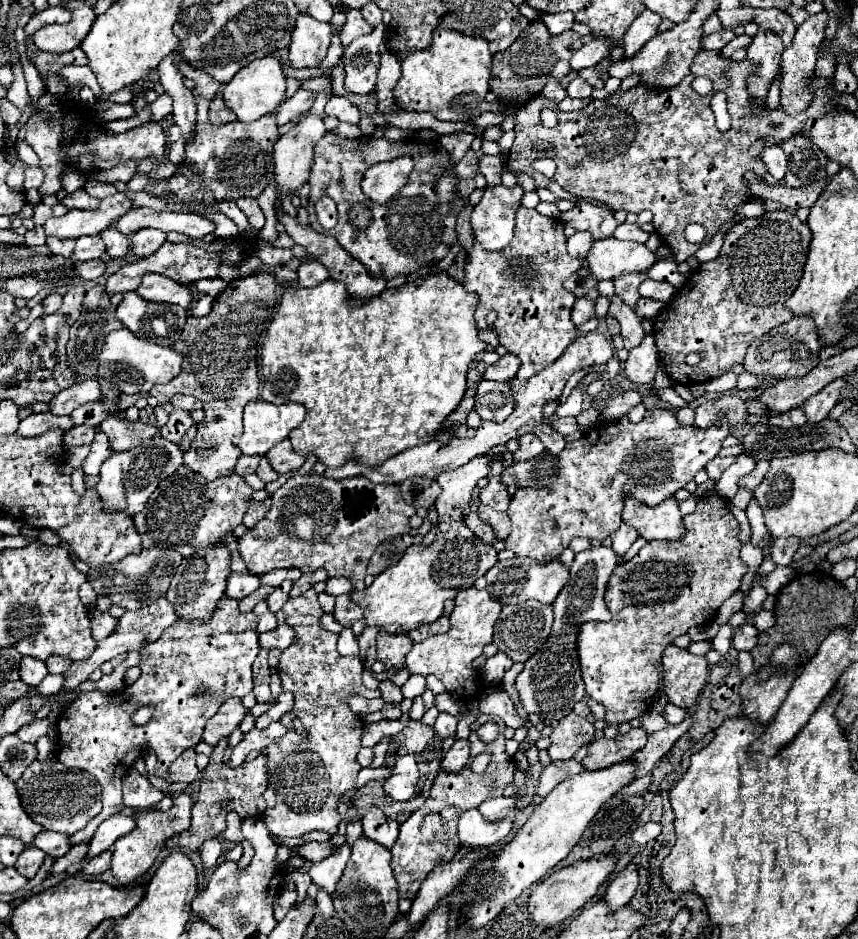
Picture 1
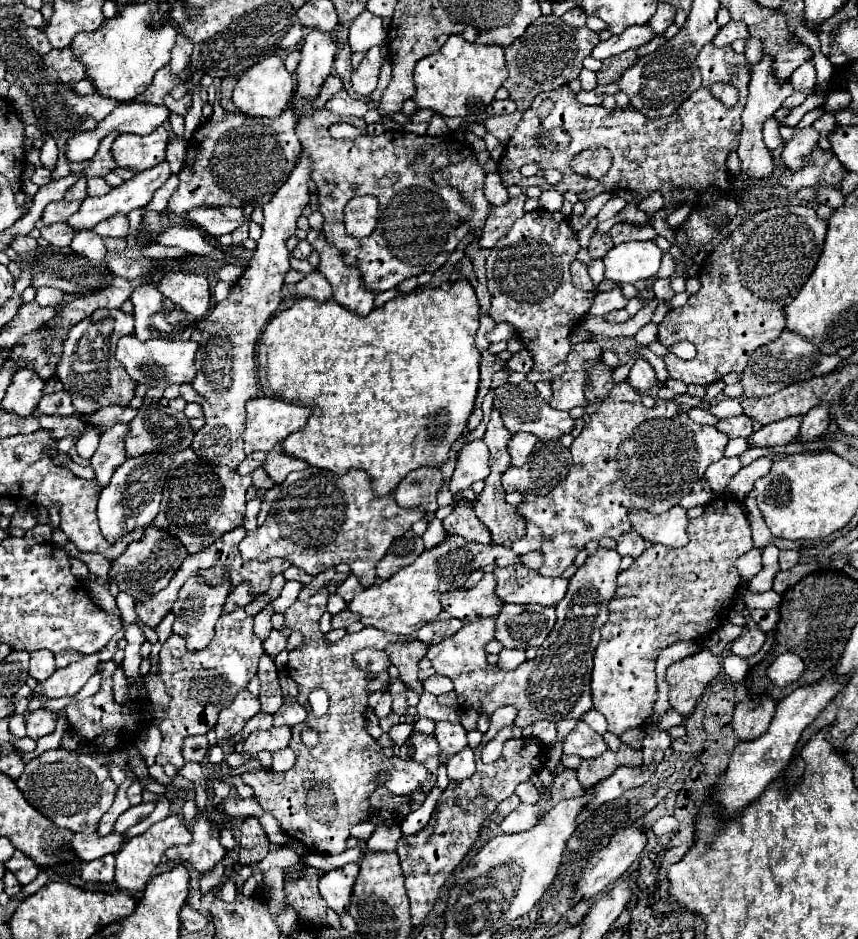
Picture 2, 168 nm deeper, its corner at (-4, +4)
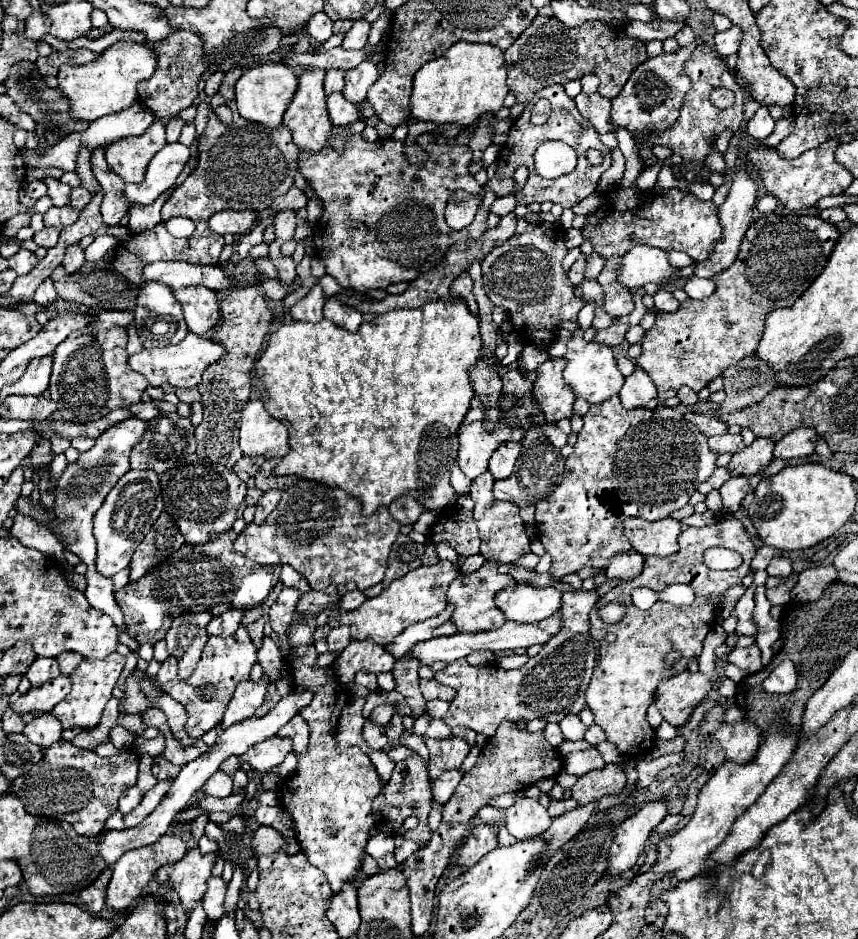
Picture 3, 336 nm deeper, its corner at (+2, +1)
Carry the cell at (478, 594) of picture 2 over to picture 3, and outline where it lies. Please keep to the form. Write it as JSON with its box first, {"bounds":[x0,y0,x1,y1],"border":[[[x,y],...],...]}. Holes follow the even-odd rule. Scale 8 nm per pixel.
{"bounds":[448,561,518,633],"border":[[[486,561],[478,571],[470,575],[458,575],[448,589],[448,605],[454,605],[454,613],[450,621],[456,625],[460,633],[480,633],[502,627],[506,619],[494,605],[494,595],[512,583],[518,581],[514,581],[510,575],[500,575],[496,561]]]}

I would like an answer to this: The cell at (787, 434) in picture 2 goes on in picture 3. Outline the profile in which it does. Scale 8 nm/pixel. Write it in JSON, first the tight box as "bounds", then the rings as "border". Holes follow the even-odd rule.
{"bounds":[728,437,774,477],"border":[[[758,437],[750,447],[746,447],[744,451],[732,455],[732,461],[728,463],[730,475],[732,477],[756,475],[762,467],[770,465],[772,451],[774,451],[774,441]]]}

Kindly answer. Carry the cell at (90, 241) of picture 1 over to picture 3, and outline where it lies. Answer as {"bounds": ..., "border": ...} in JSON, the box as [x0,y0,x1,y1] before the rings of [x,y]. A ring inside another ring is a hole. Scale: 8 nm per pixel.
{"bounds":[62,245,84,273],"border":[[[70,245],[66,249],[66,255],[64,255],[62,265],[64,265],[64,271],[76,273],[84,265],[84,249],[80,245]]]}

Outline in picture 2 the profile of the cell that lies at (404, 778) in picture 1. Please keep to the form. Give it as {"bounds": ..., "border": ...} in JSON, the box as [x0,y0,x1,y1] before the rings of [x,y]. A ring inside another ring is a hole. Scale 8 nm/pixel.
{"bounds":[246,588,428,854],"border":[[[322,588],[318,594],[310,596],[310,600],[300,602],[296,600],[286,612],[286,626],[292,630],[300,630],[304,634],[304,642],[288,652],[288,674],[300,688],[300,702],[308,708],[308,694],[314,688],[324,688],[330,698],[330,708],[324,716],[308,714],[306,724],[298,724],[292,728],[290,748],[296,754],[296,764],[280,774],[256,774],[248,772],[246,782],[254,788],[256,800],[260,802],[262,810],[270,812],[280,828],[294,840],[308,846],[312,852],[326,852],[326,854],[340,854],[346,850],[346,840],[350,836],[350,828],[358,822],[368,818],[368,796],[378,786],[374,782],[380,770],[386,770],[388,778],[387,788],[395,795],[408,796],[412,794],[428,776],[424,764],[416,760],[402,760],[394,758],[380,758],[380,744],[368,734],[366,730],[366,698],[368,698],[368,684],[374,680],[368,670],[362,670],[354,662],[354,652],[362,648],[376,648],[384,650],[390,642],[410,642],[416,640],[414,636],[394,636],[382,632],[378,628],[362,628],[360,632],[347,633],[338,642],[328,642],[326,636],[318,628],[320,616],[326,612],[328,590]],[[310,726],[318,730],[322,742],[314,748],[306,748],[300,742],[300,730]]]}

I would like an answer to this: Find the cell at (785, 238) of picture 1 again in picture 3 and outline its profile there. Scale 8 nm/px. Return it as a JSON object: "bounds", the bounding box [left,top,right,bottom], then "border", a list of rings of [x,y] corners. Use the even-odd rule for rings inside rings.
{"bounds":[636,213,840,393],"border":[[[772,213],[760,217],[746,231],[746,237],[742,241],[734,265],[714,277],[716,283],[714,295],[700,301],[688,299],[680,303],[680,309],[676,313],[656,313],[656,323],[644,335],[642,355],[636,359],[636,365],[652,377],[660,393],[668,389],[678,391],[682,385],[688,385],[694,391],[704,389],[714,377],[722,375],[722,371],[728,365],[734,365],[756,351],[758,341],[762,339],[764,319],[772,313],[772,309],[792,307],[792,303],[812,285],[810,281],[814,281],[822,271],[820,261],[824,267],[826,259],[832,255],[832,247],[836,245],[836,239],[840,239],[838,229],[832,223],[826,223],[824,219],[814,215]]]}

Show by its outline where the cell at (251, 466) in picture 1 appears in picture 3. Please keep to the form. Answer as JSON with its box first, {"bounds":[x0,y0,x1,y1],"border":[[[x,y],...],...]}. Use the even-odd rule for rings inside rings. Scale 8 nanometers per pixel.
{"bounds":[234,457,264,481],"border":[[[242,457],[234,465],[234,471],[242,481],[248,481],[256,475],[256,471],[262,467],[262,463],[264,463],[264,457]]]}

